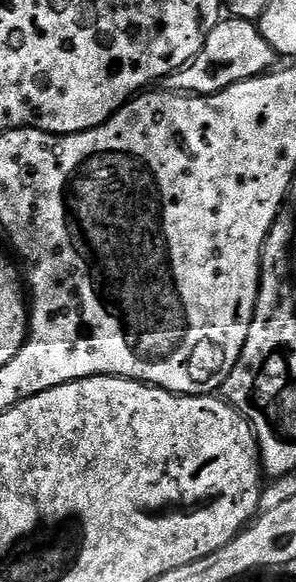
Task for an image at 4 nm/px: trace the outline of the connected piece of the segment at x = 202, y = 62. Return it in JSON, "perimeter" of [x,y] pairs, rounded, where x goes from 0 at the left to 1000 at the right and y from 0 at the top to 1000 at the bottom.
{"perimeter":[[[764,29],[726,43],[716,57],[703,57],[676,91],[649,107],[561,131],[554,149],[564,156],[618,163],[726,163],[811,139],[929,120],[926,107],[932,96],[919,77],[892,70],[868,38]]]}

